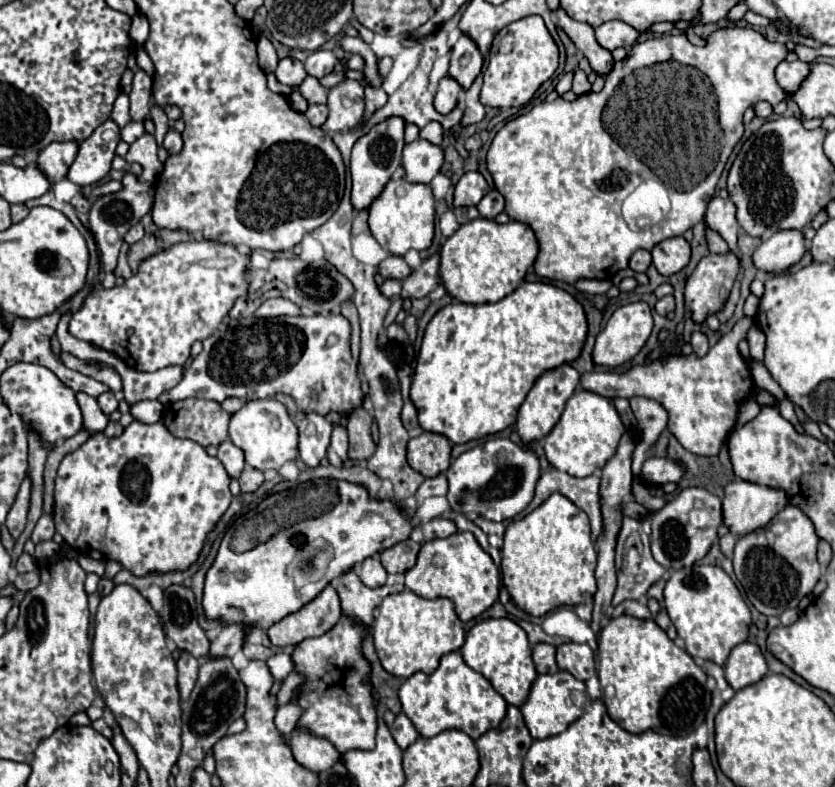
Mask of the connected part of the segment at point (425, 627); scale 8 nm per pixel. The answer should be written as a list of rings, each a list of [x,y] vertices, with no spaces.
[[[404,589],[388,595],[372,625],[372,637],[382,667],[396,677],[410,677],[416,671],[432,673],[442,655],[458,651],[464,645],[464,627],[454,611],[454,603],[446,597],[424,599]]]

